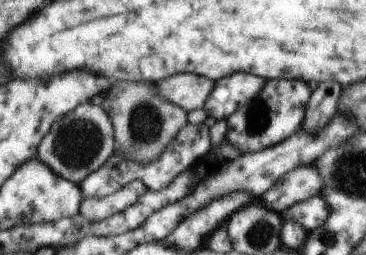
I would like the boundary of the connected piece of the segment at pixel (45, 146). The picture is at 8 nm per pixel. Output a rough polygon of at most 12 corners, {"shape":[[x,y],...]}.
{"shape":[[102,106],[58,118],[35,158],[80,186],[117,150]]}

